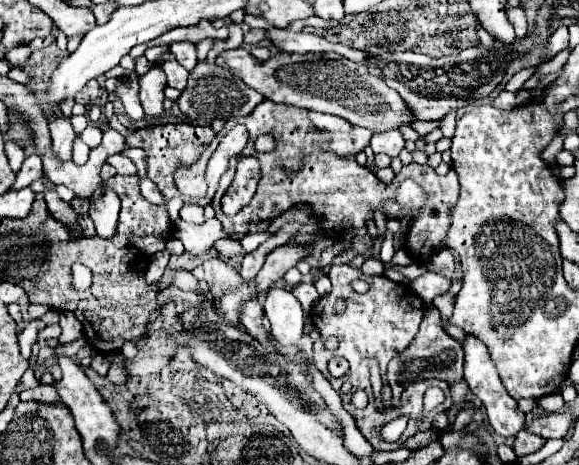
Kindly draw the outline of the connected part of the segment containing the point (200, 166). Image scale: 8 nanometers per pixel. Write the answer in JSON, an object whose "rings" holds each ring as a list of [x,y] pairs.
{"rings":[[[228,123],[226,127],[214,137],[214,141],[204,149],[204,153],[200,155],[200,159],[192,165],[186,165],[186,167],[178,167],[176,173],[174,173],[174,179],[176,179],[176,185],[180,189],[182,195],[194,195],[194,193],[204,193],[206,191],[206,165],[208,165],[208,159],[210,155],[216,151],[218,143],[222,141],[222,137],[228,133]]]}

